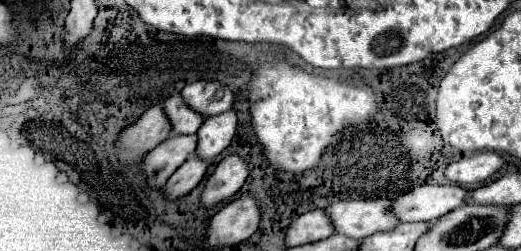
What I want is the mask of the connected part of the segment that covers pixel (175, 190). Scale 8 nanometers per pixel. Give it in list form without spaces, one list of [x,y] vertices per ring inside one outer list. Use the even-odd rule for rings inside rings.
[[[193,155],[193,159],[189,159],[189,163],[183,163],[171,177],[169,183],[165,183],[163,187],[163,195],[165,199],[179,199],[183,195],[187,195],[191,189],[195,189],[199,185],[199,181],[205,175],[207,169],[207,161],[201,161],[199,157]]]

